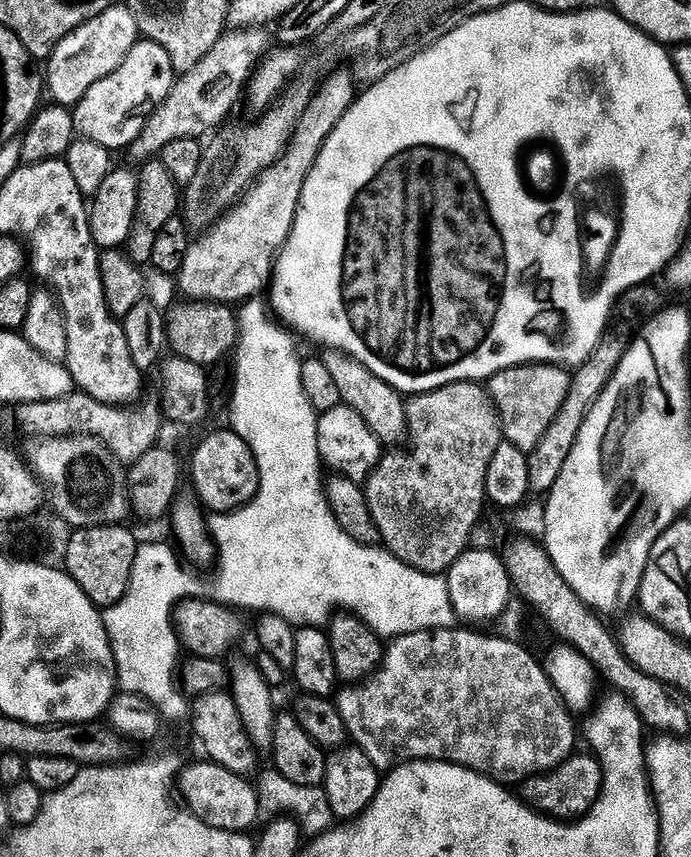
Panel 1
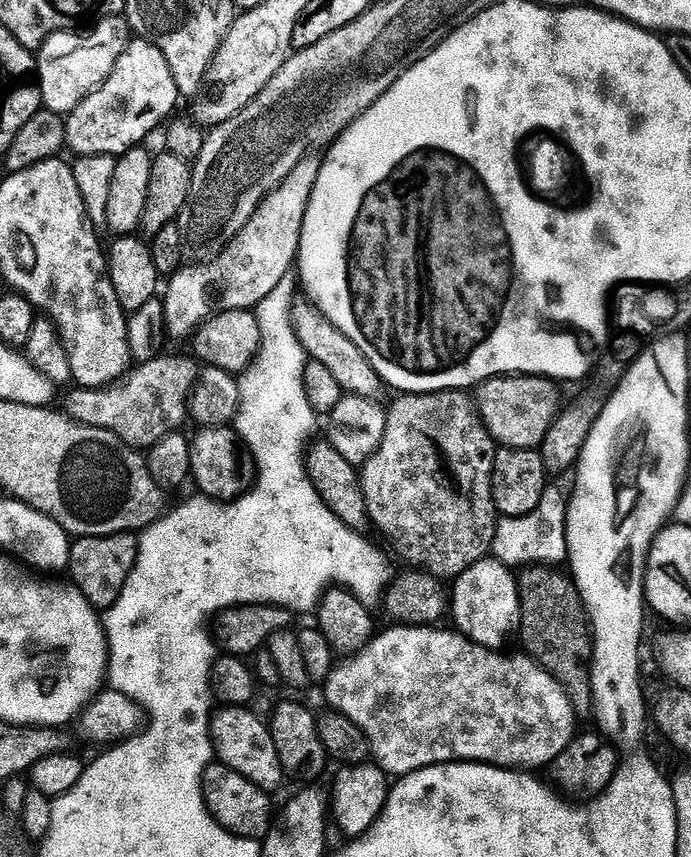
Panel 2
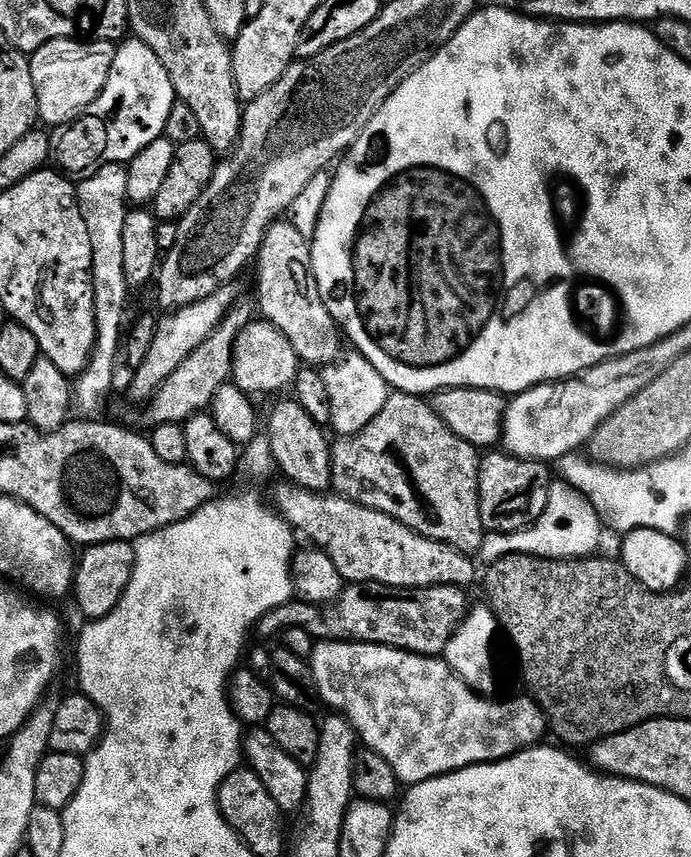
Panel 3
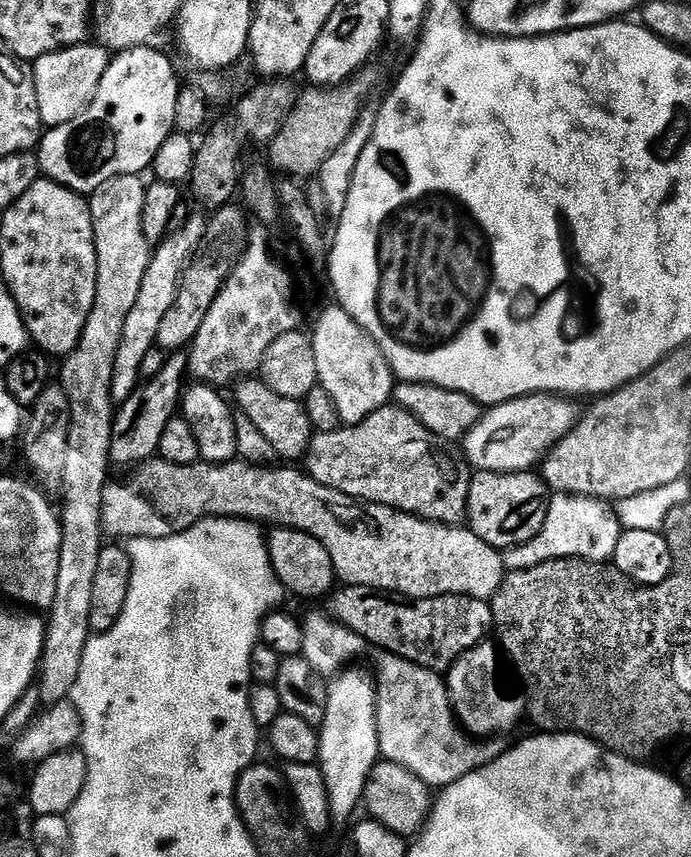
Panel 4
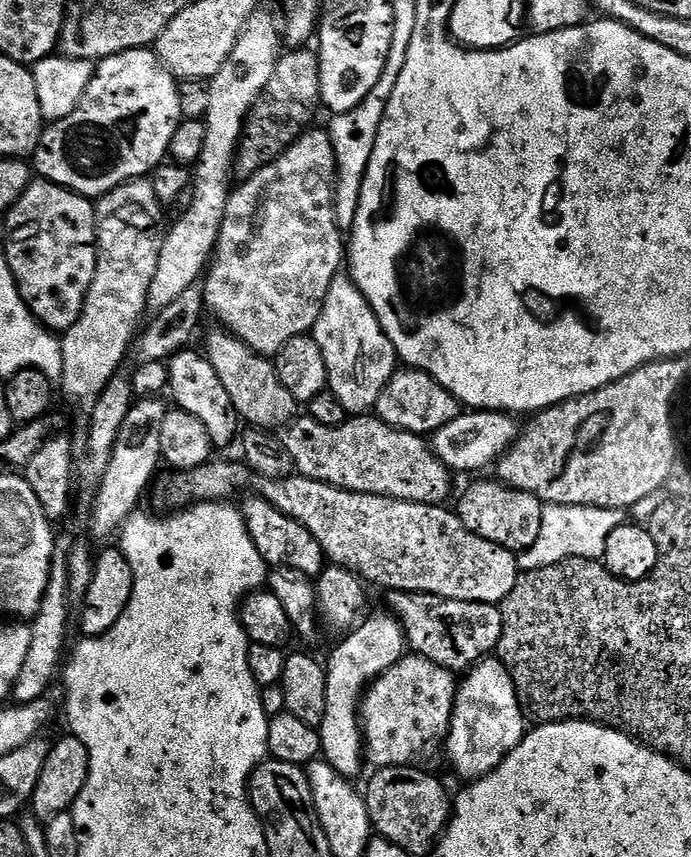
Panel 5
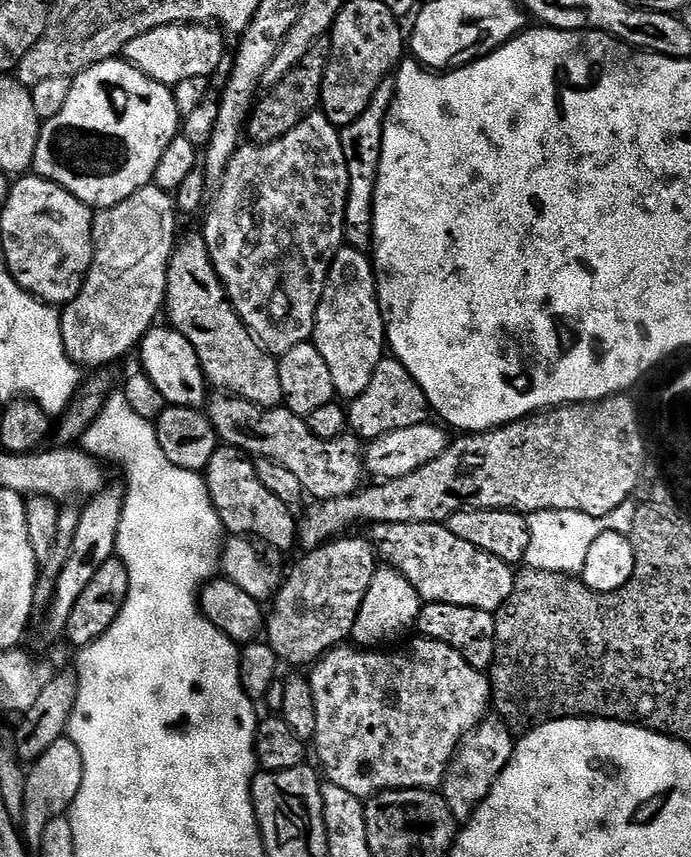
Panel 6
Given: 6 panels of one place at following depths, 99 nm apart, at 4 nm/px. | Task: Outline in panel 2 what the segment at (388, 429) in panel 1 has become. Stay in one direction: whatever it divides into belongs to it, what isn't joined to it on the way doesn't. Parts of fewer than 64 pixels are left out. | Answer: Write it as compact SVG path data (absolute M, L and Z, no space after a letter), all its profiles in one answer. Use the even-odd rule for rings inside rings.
M309 301L295 303L292 307L292 328L296 332L296 337L301 347L304 348L304 355L308 360L317 360L330 370L330 374L334 374L338 386L344 389L345 393L366 396L369 398L379 397L380 388L382 389L382 381L379 374L370 366L370 362L362 354L362 350L358 350L358 346L354 346L354 342L350 342L350 338L346 338L346 334L342 334L342 330L338 330L324 317L320 309Z

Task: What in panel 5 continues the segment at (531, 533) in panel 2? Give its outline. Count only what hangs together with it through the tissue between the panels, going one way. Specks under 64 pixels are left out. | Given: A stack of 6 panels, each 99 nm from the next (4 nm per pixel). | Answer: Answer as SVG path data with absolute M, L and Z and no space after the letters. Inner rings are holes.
M549 504L542 514L542 530L538 542L521 553L520 564L523 569L541 569L554 565L559 560L571 556L581 556L587 560L600 560L606 550L610 534L625 523L623 511L615 508L587 508L581 504Z

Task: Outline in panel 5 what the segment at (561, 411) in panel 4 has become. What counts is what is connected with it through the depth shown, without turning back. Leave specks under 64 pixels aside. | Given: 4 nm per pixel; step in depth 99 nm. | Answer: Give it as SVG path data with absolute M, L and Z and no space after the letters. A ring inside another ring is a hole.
M468 410L454 422L431 433L430 447L436 457L453 473L476 472L479 468L495 465L500 457L512 447L522 428L516 425L511 415L503 412Z

